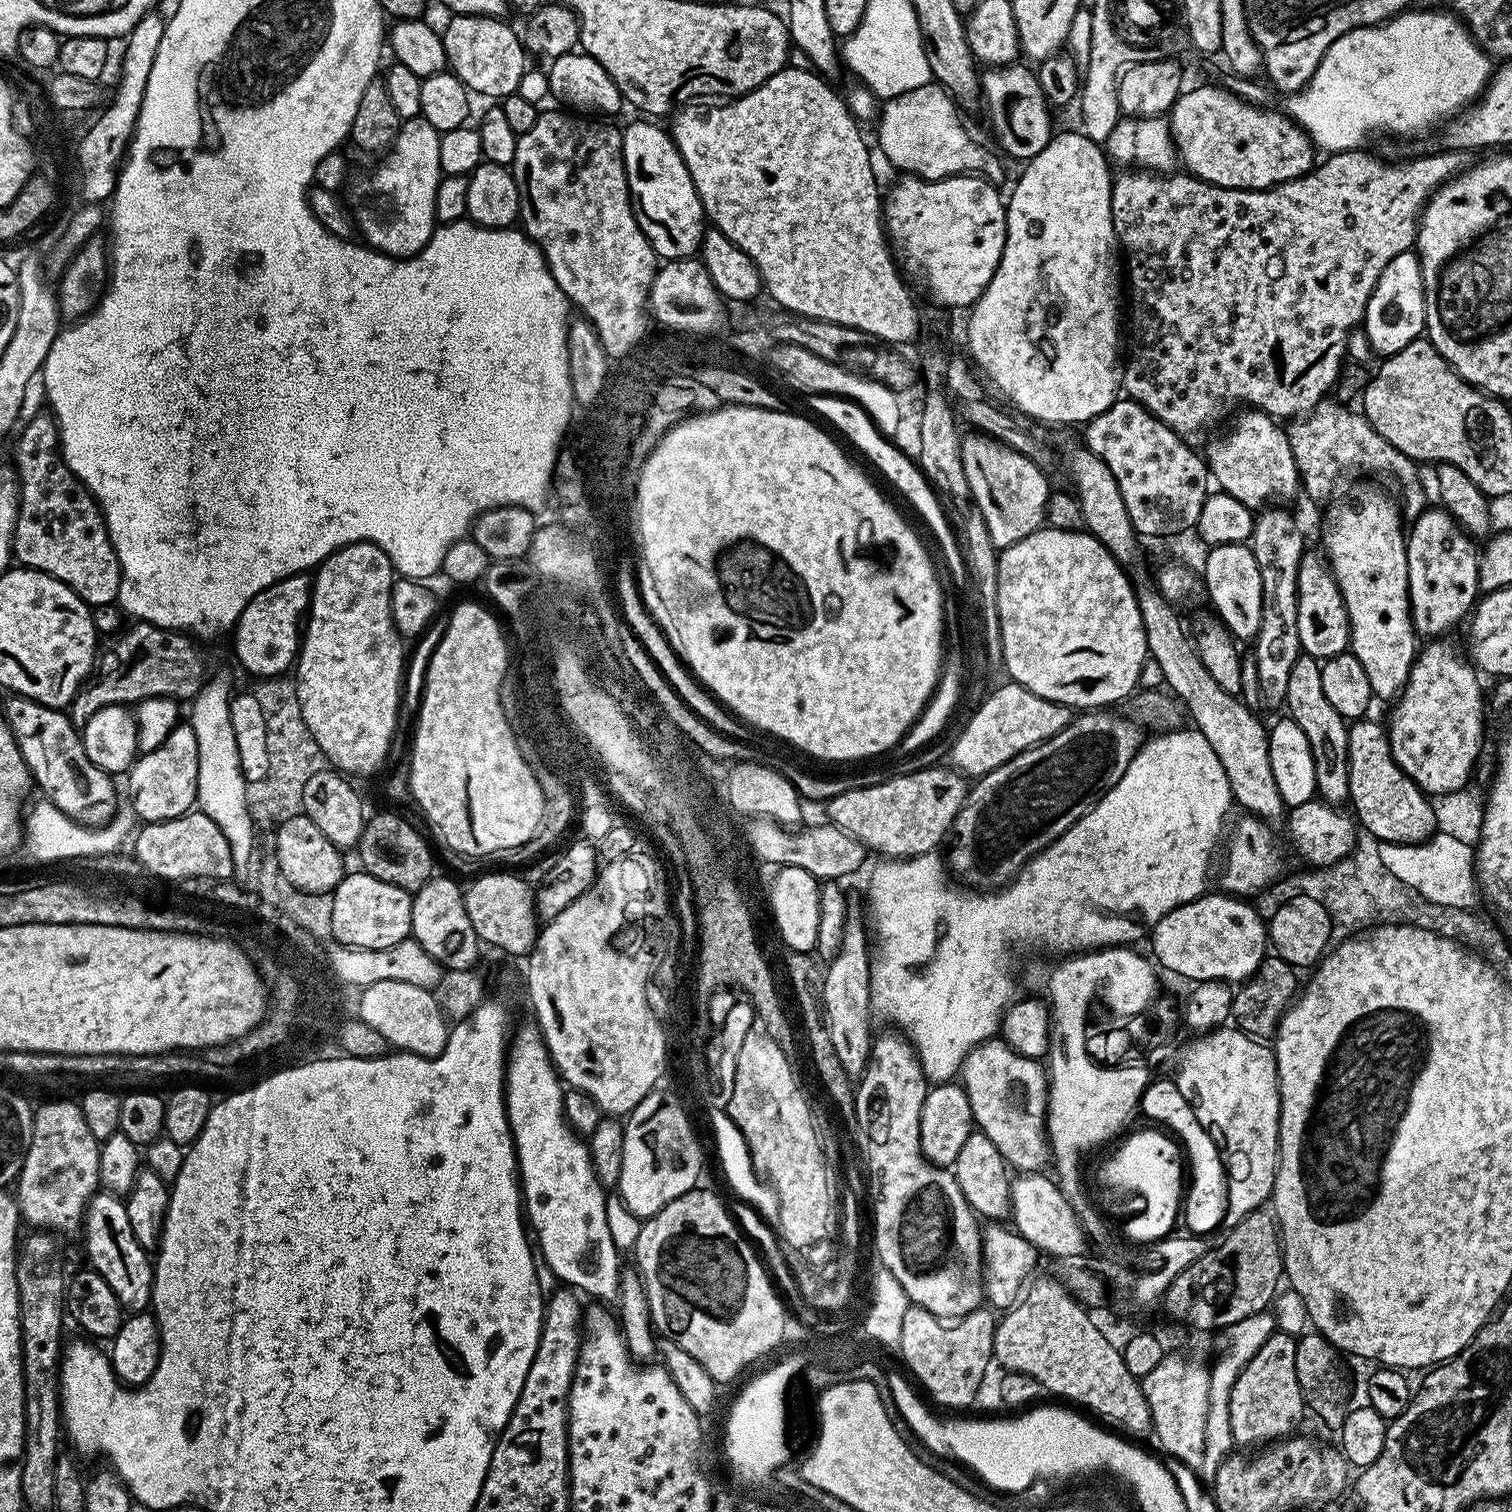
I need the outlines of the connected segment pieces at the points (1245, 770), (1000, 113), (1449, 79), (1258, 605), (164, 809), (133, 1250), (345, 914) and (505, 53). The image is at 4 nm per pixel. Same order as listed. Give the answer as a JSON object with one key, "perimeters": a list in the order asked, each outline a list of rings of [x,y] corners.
{"perimeters":[[[[1080,442],[1068,453],[1063,453],[1062,460],[1066,465],[1067,475],[1072,475],[1072,480],[1076,483],[1074,494],[1082,506],[1084,528],[1097,536],[1102,546],[1106,546],[1106,550],[1110,550],[1121,568],[1127,571],[1128,579],[1136,590],[1142,626],[1146,630],[1149,657],[1159,663],[1167,691],[1180,701],[1190,720],[1196,723],[1193,724],[1195,731],[1201,732],[1206,742],[1210,742],[1214,754],[1218,754],[1218,762],[1222,762],[1222,770],[1226,770],[1226,782],[1230,782],[1233,801],[1239,807],[1241,804],[1245,808],[1243,811],[1257,820],[1273,822],[1280,815],[1281,819],[1285,815],[1286,805],[1282,794],[1278,794],[1274,770],[1270,770],[1269,729],[1266,724],[1264,728],[1259,715],[1249,709],[1240,696],[1231,696],[1229,692],[1222,690],[1222,686],[1218,686],[1218,682],[1214,682],[1210,670],[1202,666],[1202,658],[1192,643],[1189,629],[1176,613],[1179,611],[1162,595],[1153,573],[1151,576],[1147,566],[1140,564],[1142,545],[1130,522],[1126,502],[1122,502],[1122,490],[1118,490],[1118,482],[1114,474],[1110,474],[1110,466],[1106,466],[1102,458],[1098,458]]],[[[1024,62],[992,66],[980,77],[982,104],[985,109],[988,107],[988,124],[997,142],[1004,147],[1003,155],[1013,156],[1019,162],[1033,160],[1052,141],[1054,135],[1053,113],[1048,99],[1042,94],[1036,72],[1027,66]]],[[[1405,10],[1383,24],[1355,28],[1338,38],[1338,42],[1326,50],[1322,62],[1318,62],[1318,70],[1314,70],[1305,88],[1287,97],[1287,115],[1304,129],[1317,149],[1325,148],[1328,154],[1360,150],[1375,132],[1424,136],[1431,128],[1439,129],[1449,118],[1480,99],[1492,79],[1494,64],[1464,21],[1447,10],[1412,11]]],[[[1247,543],[1218,544],[1207,549],[1204,560],[1204,584],[1215,615],[1227,626],[1237,641],[1255,641],[1262,622],[1262,577],[1258,562]]],[[[191,723],[177,724],[176,729],[162,742],[162,746],[143,753],[133,763],[126,779],[128,779],[128,796],[132,799],[131,811],[139,819],[141,816],[141,821],[173,820],[193,811],[196,804],[196,787],[198,786],[198,738],[194,738]]],[[[103,1190],[97,1191],[84,1212],[82,1237],[84,1248],[88,1251],[91,1271],[106,1278],[106,1286],[114,1290],[118,1302],[129,1313],[143,1312],[152,1303],[153,1261],[149,1253],[134,1238],[130,1230],[130,1214],[126,1214],[126,1203],[121,1197]]],[[[363,870],[349,871],[338,882],[338,886],[330,893],[332,913],[328,916],[328,924],[332,927],[331,939],[352,949],[368,949],[378,951],[393,947],[396,943],[409,939],[412,934],[412,897],[413,893],[402,890],[398,886],[390,886],[390,882],[382,882]]],[[[453,15],[452,21],[445,28],[442,28],[444,37],[444,49],[448,59],[448,68],[453,76],[456,76],[468,89],[469,93],[480,96],[497,96],[503,98],[513,95],[519,89],[522,78],[526,71],[524,56],[526,49],[521,37],[508,24],[503,24],[503,19],[494,16],[458,16]]]]}

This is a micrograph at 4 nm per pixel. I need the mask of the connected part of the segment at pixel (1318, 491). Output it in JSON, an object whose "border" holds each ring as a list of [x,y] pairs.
{"border":[[[1325,398],[1311,412],[1293,419],[1289,423],[1292,425],[1287,425],[1290,454],[1294,454],[1294,462],[1298,466],[1303,495],[1328,502],[1333,499],[1332,491],[1336,483],[1347,472],[1369,472],[1372,476],[1389,472],[1400,483],[1399,499],[1402,501],[1403,515],[1408,518],[1419,516],[1429,500],[1420,481],[1420,472],[1416,469],[1419,468],[1417,461],[1390,446],[1390,442],[1386,442],[1386,438],[1382,438],[1382,434],[1370,426],[1363,411],[1352,410],[1335,399]]]}

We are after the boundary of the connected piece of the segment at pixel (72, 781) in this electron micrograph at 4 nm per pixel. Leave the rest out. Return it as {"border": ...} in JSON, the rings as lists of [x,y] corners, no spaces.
{"border":[[[15,694],[7,697],[2,708],[8,729],[14,734],[18,750],[28,767],[29,777],[41,788],[46,799],[76,824],[99,828],[118,811],[116,784],[109,773],[103,772],[86,754],[81,729],[73,724],[71,715],[58,708],[35,704],[30,698]]]}

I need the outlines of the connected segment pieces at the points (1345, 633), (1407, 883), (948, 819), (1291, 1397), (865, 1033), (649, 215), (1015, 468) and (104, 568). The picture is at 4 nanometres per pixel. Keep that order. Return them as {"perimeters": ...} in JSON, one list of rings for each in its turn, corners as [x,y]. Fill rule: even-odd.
{"perimeters":[[[[1312,550],[1305,551],[1303,563],[1307,566],[1301,567],[1297,578],[1298,638],[1301,649],[1307,655],[1327,658],[1337,656],[1349,647],[1348,611],[1331,571],[1327,567],[1319,568],[1318,565],[1312,564],[1315,560],[1316,556]]],[[[1444,833],[1435,834],[1420,844],[1389,844],[1377,843],[1375,852],[1380,859],[1380,867],[1402,882],[1407,889],[1413,890],[1429,905],[1450,906],[1475,909],[1478,900],[1478,881],[1474,863],[1474,848]]],[[[935,764],[929,768],[918,768],[916,772],[902,774],[890,780],[862,786],[860,788],[847,787],[842,794],[825,803],[829,821],[844,832],[850,833],[865,849],[878,852],[887,859],[908,859],[914,856],[924,856],[933,853],[936,846],[943,843],[948,832],[951,831],[954,818],[958,810],[964,805],[970,787],[969,781],[957,769],[942,764]]],[[[1283,1330],[1272,1333],[1262,1350],[1246,1362],[1230,1390],[1228,1413],[1230,1430],[1235,1445],[1264,1446],[1293,1435],[1306,1416],[1303,1392],[1299,1389],[1294,1366],[1297,1337],[1287,1336]]],[[[849,906],[844,915],[844,929],[838,954],[834,954],[834,958],[827,961],[822,972],[824,977],[822,1003],[824,1015],[828,1021],[830,1042],[834,1042],[838,1062],[842,1062],[842,1066],[852,1078],[864,1075],[864,1067],[868,1065],[872,1055],[874,1031],[872,1032],[872,1024],[868,1021],[868,1016],[873,1015],[870,994],[871,973],[870,932],[866,927],[865,919],[863,922],[860,918],[859,910],[855,906]]],[[[648,118],[640,119],[644,120],[634,121],[622,132],[624,169],[636,221],[657,257],[665,261],[695,257],[704,243],[706,231],[706,217],[700,195],[696,193],[690,170],[686,170],[686,162],[671,135],[656,125],[659,123]]],[[[983,434],[965,435],[960,442],[962,470],[970,482],[970,494],[986,518],[990,538],[998,550],[1036,532],[1045,523],[1044,511],[1050,495],[1050,480],[1042,470],[1000,440]]],[[[51,415],[36,416],[24,429],[21,427],[20,441],[16,444],[14,467],[20,482],[20,513],[12,535],[12,555],[23,567],[37,568],[40,572],[58,578],[74,594],[89,604],[116,604],[120,594],[120,563],[118,554],[110,542],[108,528],[104,525],[104,514],[88,488],[68,468],[60,452],[60,430]]]]}

